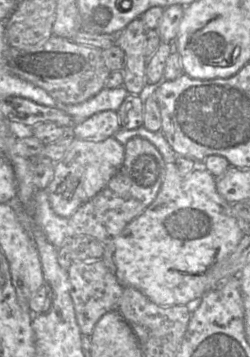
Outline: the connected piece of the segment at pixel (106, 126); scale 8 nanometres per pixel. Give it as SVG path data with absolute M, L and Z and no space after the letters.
M102 111L81 123L75 123L71 134L81 140L104 140L112 137L120 128L116 111Z

